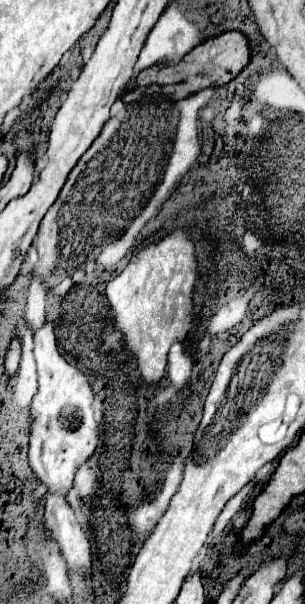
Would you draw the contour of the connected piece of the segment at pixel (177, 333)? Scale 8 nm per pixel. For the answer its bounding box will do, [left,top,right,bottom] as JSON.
[106,228,198,384]

